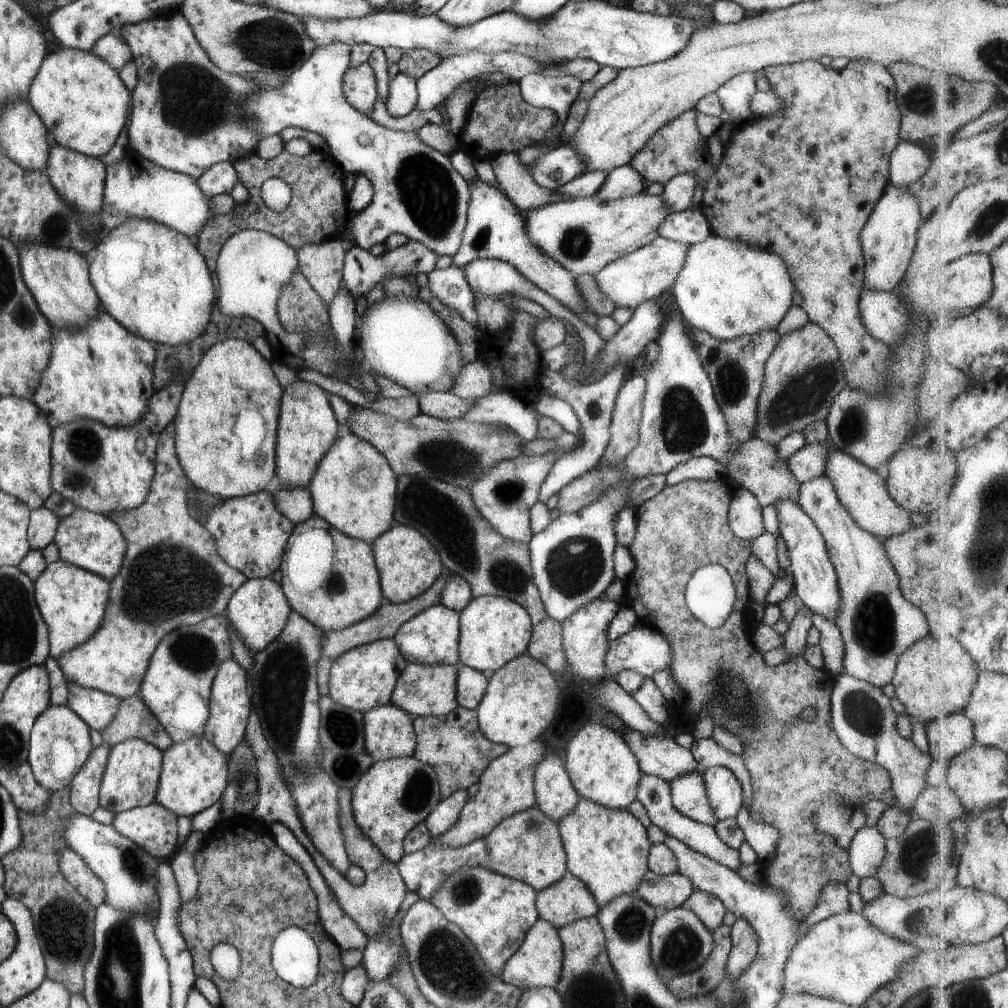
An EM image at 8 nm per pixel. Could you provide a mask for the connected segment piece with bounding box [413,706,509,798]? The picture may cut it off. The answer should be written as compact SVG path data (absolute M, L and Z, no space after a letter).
M458 706L444 716L414 717L413 725L417 738L414 758L434 768L442 798L478 783L488 765L509 749L509 746L494 744L484 736L477 710Z

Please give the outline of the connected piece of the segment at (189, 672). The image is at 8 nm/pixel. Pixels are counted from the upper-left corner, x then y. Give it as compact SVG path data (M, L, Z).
M223 614L206 618L194 626L180 626L160 640L138 688L138 696L156 714L174 743L205 734L212 682L218 666L226 658L232 658L232 642L228 620Z

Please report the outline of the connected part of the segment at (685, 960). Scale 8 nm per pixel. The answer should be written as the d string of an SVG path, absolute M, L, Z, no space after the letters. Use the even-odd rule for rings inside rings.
M684 907L658 913L650 929L650 958L658 976L665 982L700 968L708 960L713 946L713 932L702 924L702 920L692 910L686 910Z

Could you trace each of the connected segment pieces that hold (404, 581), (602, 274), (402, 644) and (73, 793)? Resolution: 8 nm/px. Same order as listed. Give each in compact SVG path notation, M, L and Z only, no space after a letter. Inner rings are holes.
M394 524L372 543L384 600L396 604L408 602L428 590L440 576L444 566L432 542L416 528Z
M658 235L652 243L604 266L604 270L600 270L594 278L604 296L608 296L618 307L626 306L634 310L642 302L671 290L686 262L686 252L688 244Z
M442 603L430 606L404 622L393 636L406 662L420 662L420 664L446 664L446 666L460 666L460 614L446 608Z
M106 742L95 746L90 752L88 760L74 776L74 780L70 782L70 802L76 813L90 817L99 807L100 786L110 749L110 744L106 744Z

